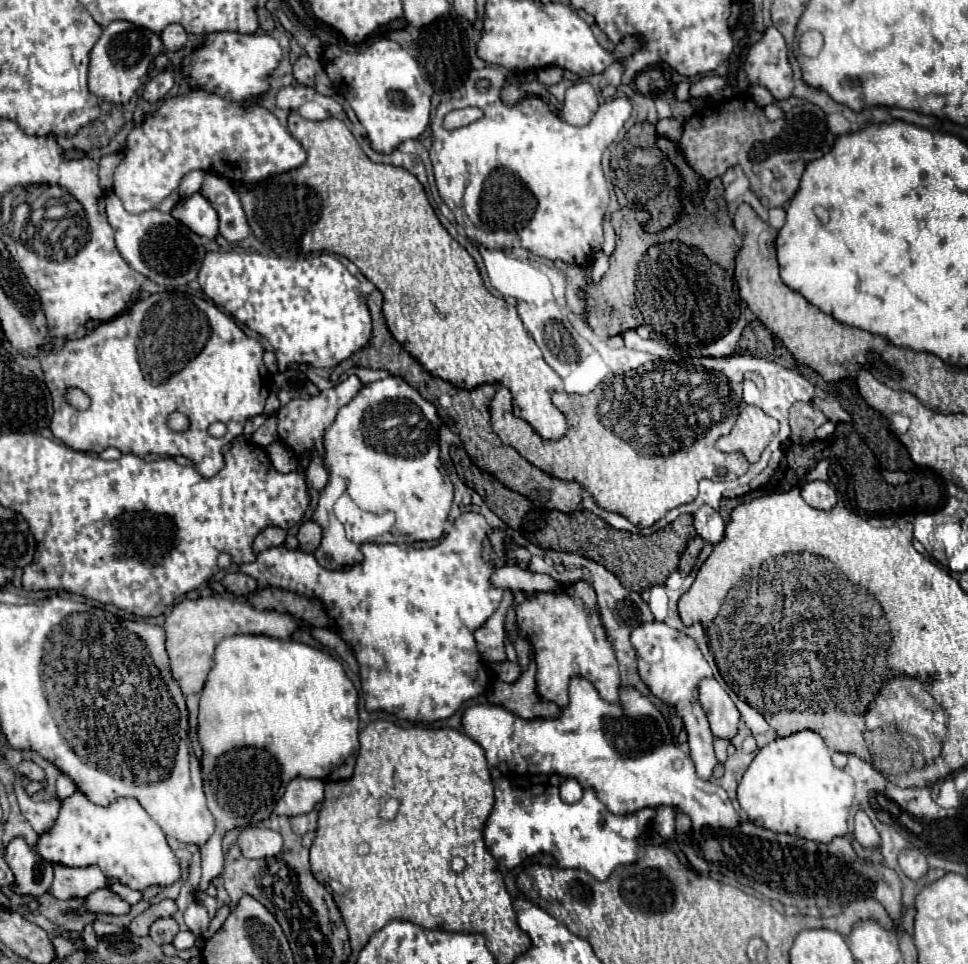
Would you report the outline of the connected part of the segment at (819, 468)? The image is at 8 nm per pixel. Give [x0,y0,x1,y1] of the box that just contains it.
[804,460,829,483]

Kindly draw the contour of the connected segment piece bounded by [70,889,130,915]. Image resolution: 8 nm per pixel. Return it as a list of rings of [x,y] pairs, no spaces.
[[[98,889],[94,893],[90,893],[84,899],[84,905],[80,909],[74,909],[70,913],[104,913],[104,915],[124,915],[128,913],[130,905],[126,907],[126,903],[122,899],[118,899],[118,895],[114,895],[110,889]]]

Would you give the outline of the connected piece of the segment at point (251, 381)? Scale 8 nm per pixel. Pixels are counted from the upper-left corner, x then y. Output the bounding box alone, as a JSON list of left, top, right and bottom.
[40,293,270,475]

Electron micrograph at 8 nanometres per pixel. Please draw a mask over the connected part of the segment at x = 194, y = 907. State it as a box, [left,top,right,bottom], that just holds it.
[184,901,210,935]

